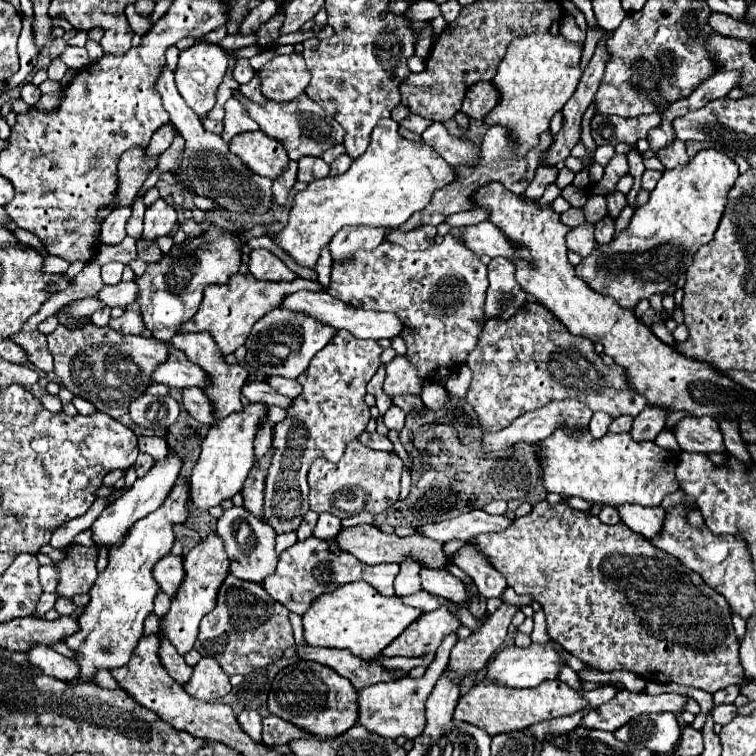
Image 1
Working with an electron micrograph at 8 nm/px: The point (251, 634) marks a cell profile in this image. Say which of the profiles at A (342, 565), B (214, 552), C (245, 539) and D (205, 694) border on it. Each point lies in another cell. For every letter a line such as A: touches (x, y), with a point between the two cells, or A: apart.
A: touches (274, 599)
B: touches (209, 611)
C: touches (245, 580)
D: touches (218, 664)

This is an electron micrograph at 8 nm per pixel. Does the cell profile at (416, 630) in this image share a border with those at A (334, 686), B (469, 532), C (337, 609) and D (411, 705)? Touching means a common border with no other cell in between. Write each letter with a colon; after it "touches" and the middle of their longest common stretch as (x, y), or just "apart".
A: apart
B: apart
C: touches (401, 632)
D: touches (442, 640)

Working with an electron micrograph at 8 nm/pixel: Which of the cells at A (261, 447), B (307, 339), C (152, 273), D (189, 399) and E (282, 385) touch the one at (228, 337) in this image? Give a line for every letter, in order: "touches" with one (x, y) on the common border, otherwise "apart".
A: apart
B: touches (257, 320)
C: touches (202, 298)
D: apart
E: apart

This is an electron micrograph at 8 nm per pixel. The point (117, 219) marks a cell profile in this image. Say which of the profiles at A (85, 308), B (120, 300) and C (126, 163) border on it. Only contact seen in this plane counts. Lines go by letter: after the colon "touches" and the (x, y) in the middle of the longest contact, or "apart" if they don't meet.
A: apart
B: apart
C: touches (114, 208)

